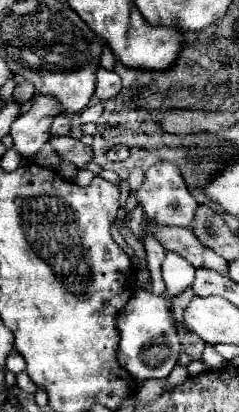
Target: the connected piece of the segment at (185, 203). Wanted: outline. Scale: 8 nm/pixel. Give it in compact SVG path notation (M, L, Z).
M160 162L152 168L148 168L146 178L138 190L138 204L144 206L144 220L166 224L166 226L184 226L194 230L196 226L196 208L198 202L194 196L186 190L186 184L180 176L180 170L172 162Z

